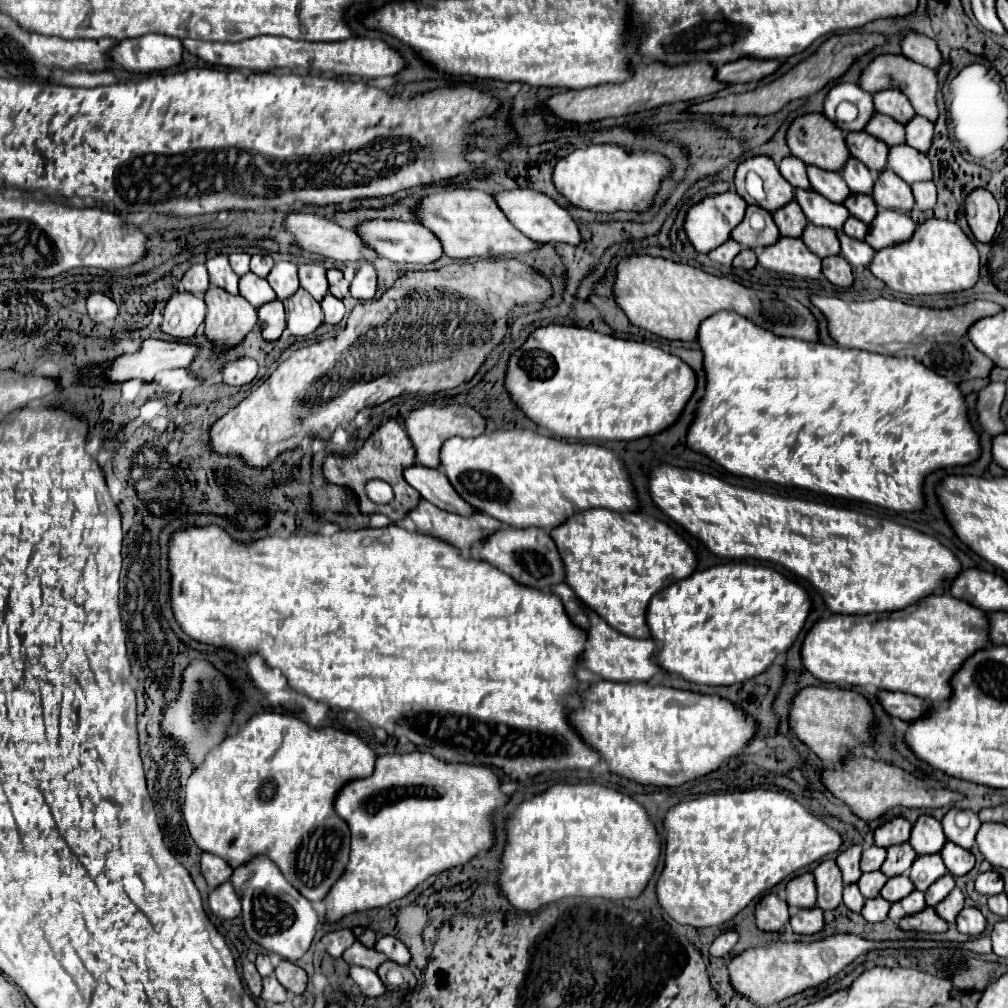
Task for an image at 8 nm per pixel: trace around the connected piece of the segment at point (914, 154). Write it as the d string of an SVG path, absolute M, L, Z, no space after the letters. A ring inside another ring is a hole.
M906 142L890 146L888 168L892 172L896 172L908 184L914 184L920 180L932 180L930 160L922 152L918 152L916 148L908 146Z

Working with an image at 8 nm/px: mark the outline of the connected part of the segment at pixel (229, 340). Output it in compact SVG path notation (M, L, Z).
M210 286L204 294L208 314L206 314L206 336L220 346L236 346L258 322L256 308L248 304L240 294L228 294L218 286Z

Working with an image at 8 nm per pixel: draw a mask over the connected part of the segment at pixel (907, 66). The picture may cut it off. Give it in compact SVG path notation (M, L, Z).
M880 54L880 56L872 58L872 62L862 70L862 74L858 78L858 86L864 88L866 92L876 92L876 90L884 90L884 88L898 88L900 92L904 92L908 96L916 114L920 114L932 122L938 118L938 110L936 110L938 82L936 82L934 70L926 68L918 62L912 62L910 58L906 58L902 54Z

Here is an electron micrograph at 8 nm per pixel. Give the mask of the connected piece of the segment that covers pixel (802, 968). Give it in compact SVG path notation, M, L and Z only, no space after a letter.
M832 934L816 942L770 942L764 946L748 948L732 958L728 964L734 990L752 998L758 1004L774 1004L844 970L856 956L876 948L874 942L856 934Z

